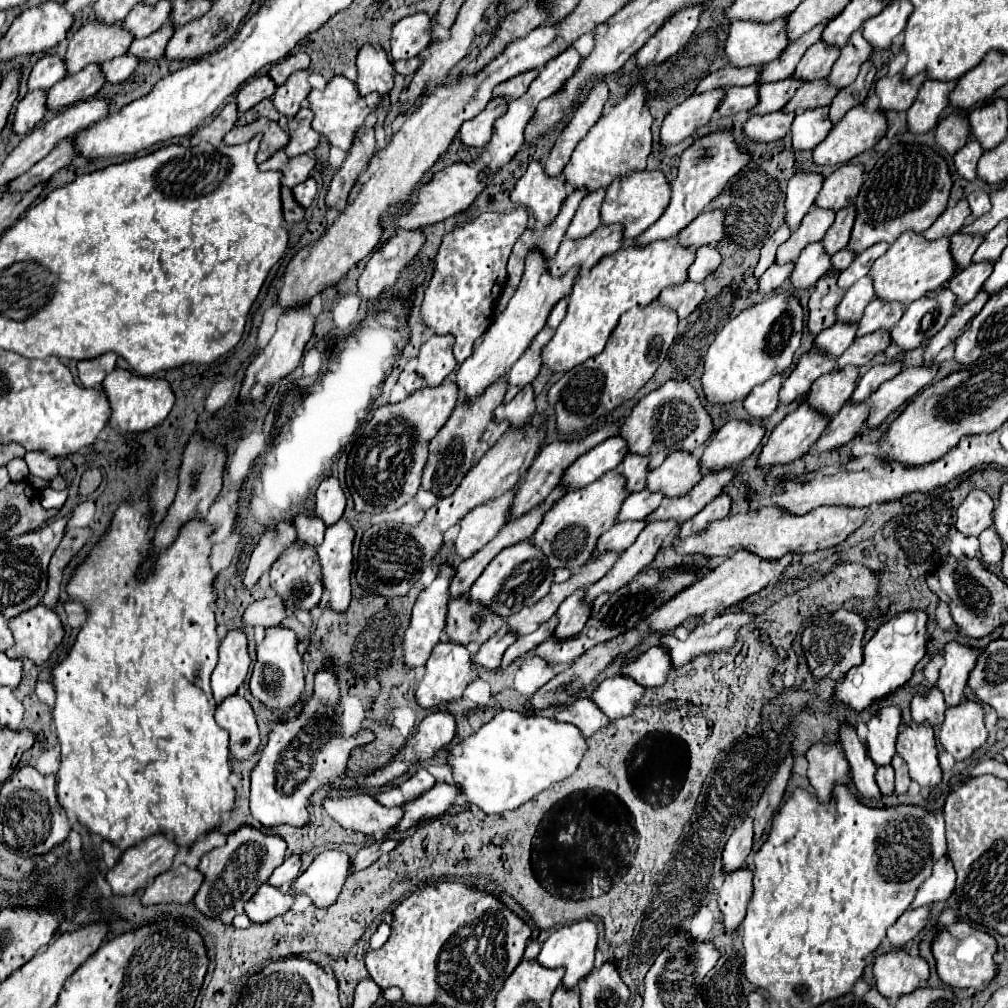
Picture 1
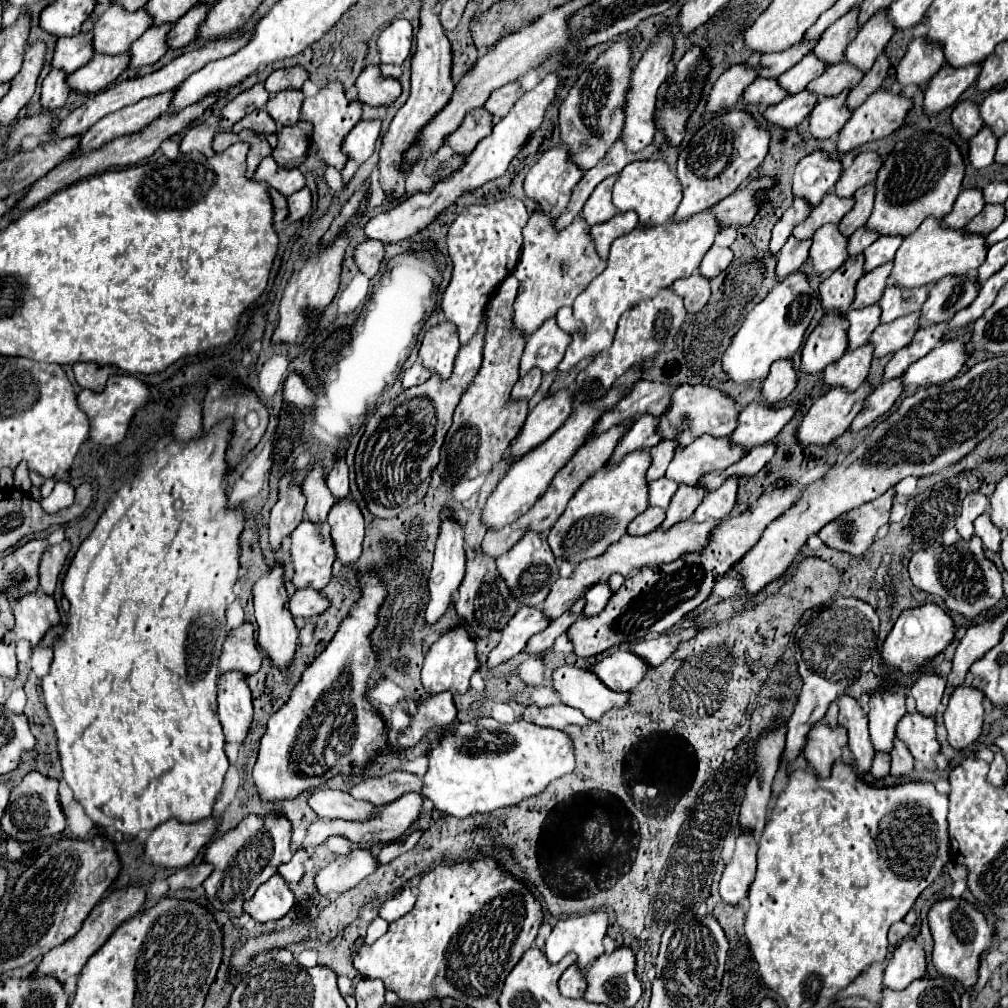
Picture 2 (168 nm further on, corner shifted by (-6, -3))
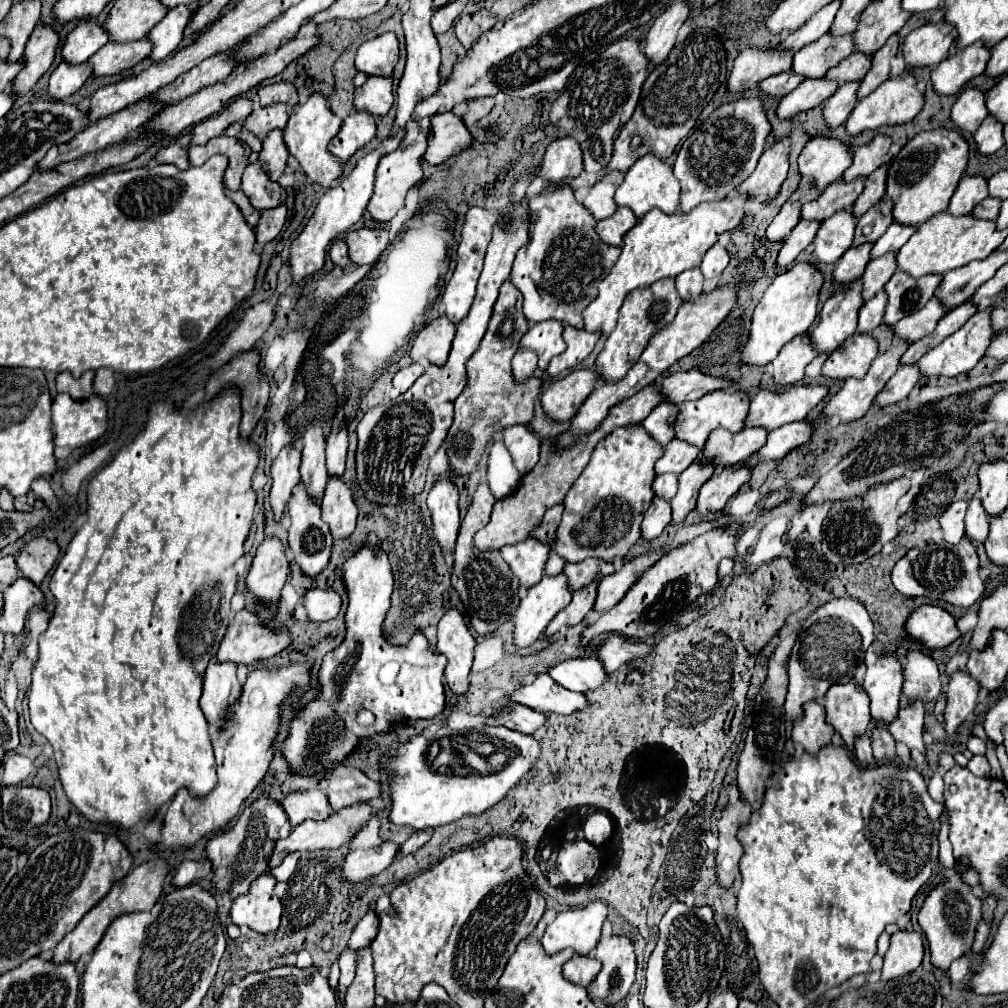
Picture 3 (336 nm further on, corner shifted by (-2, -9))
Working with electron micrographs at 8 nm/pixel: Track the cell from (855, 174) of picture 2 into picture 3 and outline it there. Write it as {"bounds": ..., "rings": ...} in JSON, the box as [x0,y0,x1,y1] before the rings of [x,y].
{"bounds":[842,135,892,183],"rings":[[[876,135],[868,145],[858,147],[854,151],[852,165],[850,165],[848,171],[844,171],[842,179],[848,183],[848,181],[854,181],[858,177],[868,177],[872,171],[876,171],[878,167],[888,163],[892,159],[890,145],[892,145],[890,137]]]}

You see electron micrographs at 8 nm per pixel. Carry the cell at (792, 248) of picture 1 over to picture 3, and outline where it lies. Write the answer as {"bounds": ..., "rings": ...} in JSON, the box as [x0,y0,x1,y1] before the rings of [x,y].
{"bounds":[802,181,864,221],"rings":[[[834,181],[832,185],[828,185],[820,197],[808,205],[802,207],[802,217],[806,221],[826,221],[828,217],[832,217],[838,211],[850,209],[854,205],[854,201],[858,199],[858,195],[862,193],[864,181]]]}

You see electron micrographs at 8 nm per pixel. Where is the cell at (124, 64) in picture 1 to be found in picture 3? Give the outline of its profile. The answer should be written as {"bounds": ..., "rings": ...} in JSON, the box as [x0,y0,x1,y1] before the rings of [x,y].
{"bounds":[148,5,194,61],"rings":[[[180,5],[166,13],[166,17],[152,27],[148,33],[148,41],[152,43],[152,53],[148,55],[152,61],[166,59],[182,41],[184,27],[194,11],[194,5]]]}

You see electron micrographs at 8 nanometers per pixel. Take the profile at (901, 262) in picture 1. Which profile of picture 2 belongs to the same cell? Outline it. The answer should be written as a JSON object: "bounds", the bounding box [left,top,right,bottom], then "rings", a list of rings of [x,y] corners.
{"bounds":[888,217,988,287],"rings":[[[928,217],[924,223],[908,237],[904,237],[902,247],[896,251],[894,269],[888,277],[890,285],[898,287],[920,287],[940,281],[946,275],[974,273],[986,259],[988,245],[982,235],[964,235],[964,229],[950,229],[942,225],[942,219]]]}

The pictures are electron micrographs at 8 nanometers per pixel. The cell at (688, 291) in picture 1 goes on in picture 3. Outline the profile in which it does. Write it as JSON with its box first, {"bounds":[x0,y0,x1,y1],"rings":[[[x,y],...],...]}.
{"bounds":[674,269,704,301],"rings":[[[690,269],[690,271],[680,273],[674,279],[674,283],[676,283],[676,291],[678,291],[682,301],[696,301],[702,295],[704,277],[702,277],[702,273],[698,269]]]}

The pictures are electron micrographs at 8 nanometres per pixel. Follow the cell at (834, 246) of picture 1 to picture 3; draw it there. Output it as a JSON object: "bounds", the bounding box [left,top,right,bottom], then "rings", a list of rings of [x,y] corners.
{"bounds":[852,165,888,219],"rings":[[[882,165],[880,169],[876,169],[876,173],[870,173],[866,177],[864,191],[860,193],[860,197],[852,205],[852,215],[856,219],[860,219],[870,207],[874,207],[884,197],[884,177],[886,177],[886,171],[888,171],[888,165]]]}

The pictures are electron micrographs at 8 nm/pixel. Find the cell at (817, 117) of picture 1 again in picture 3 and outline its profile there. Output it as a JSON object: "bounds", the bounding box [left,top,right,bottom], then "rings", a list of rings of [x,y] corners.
{"bounds":[822,81,860,129],"rings":[[[852,81],[848,85],[840,85],[838,91],[824,103],[824,109],[822,109],[822,117],[828,125],[828,129],[836,129],[840,127],[846,117],[850,115],[850,111],[854,109],[856,105],[856,89],[858,89],[860,83]]]}

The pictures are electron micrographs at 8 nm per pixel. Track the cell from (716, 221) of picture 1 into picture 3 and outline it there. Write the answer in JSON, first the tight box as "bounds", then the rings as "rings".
{"bounds":[736,137,790,203],"rings":[[[788,137],[770,145],[762,153],[756,171],[742,185],[738,185],[736,191],[748,195],[750,199],[764,199],[764,203],[776,199],[788,173],[788,153],[790,153]]]}

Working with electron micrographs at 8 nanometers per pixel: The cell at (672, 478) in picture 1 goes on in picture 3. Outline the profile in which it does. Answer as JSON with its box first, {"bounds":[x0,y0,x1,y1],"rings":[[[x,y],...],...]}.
{"bounds":[700,429,766,469],"rings":[[[716,429],[700,451],[700,461],[714,465],[714,469],[732,467],[748,459],[760,445],[764,445],[766,429],[742,429],[740,433],[728,433],[726,429]]]}

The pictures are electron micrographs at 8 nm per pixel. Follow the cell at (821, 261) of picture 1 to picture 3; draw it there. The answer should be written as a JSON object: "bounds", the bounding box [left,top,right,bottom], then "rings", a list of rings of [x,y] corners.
{"bounds":[814,211,856,263],"rings":[[[840,211],[824,221],[814,237],[814,257],[820,263],[836,263],[852,245],[856,221],[850,211]]]}

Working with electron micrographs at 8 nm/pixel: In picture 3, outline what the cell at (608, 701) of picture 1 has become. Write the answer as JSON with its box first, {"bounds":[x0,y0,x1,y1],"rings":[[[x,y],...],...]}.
{"bounds":[510,673,590,715],"rings":[[[548,673],[536,675],[536,679],[528,681],[524,687],[516,689],[510,695],[510,699],[516,703],[522,703],[526,707],[532,707],[536,711],[556,713],[556,715],[572,715],[574,711],[582,711],[582,709],[590,707],[584,693],[568,691],[568,689],[556,685],[556,681]]]}

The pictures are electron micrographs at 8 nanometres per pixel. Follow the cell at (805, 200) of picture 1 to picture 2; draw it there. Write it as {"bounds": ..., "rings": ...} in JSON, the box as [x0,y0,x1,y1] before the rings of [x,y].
{"bounds":[794,151,842,207],"rings":[[[812,151],[794,171],[794,195],[806,197],[816,207],[822,197],[834,189],[842,173],[842,163],[828,157],[826,151]]]}

